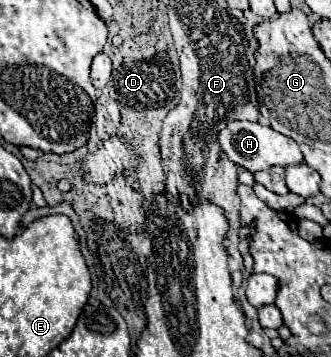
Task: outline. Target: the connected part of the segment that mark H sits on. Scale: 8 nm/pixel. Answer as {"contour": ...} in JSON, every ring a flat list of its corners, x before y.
{"contour":[[230,121,228,127,218,133,218,143,232,163,248,169,250,173,264,171,272,165,286,167,292,163,302,163,302,153,300,153,300,147,296,145,296,141,274,131,268,125,260,125,260,123,252,123,252,121]]}

